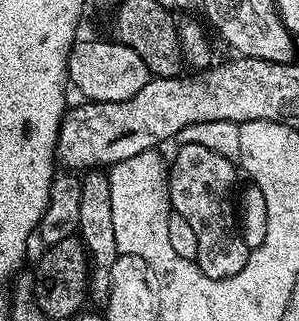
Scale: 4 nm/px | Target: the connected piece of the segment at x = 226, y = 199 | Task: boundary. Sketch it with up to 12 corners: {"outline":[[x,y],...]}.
{"outline":[[182,143],[168,167],[173,214],[196,233],[198,268],[244,269],[235,160]]}

